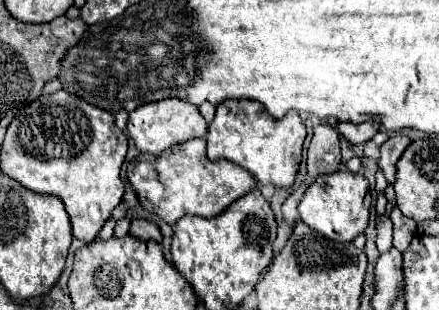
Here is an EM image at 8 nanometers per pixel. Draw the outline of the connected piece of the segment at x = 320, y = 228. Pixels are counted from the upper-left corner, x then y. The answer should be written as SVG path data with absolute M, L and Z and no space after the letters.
M340 170L334 174L318 176L306 190L302 202L298 204L298 212L302 222L306 222L318 234L344 244L344 242L352 242L358 234L364 234L368 226L370 204L372 204L372 196L370 196L368 180L360 174L350 174L348 170Z

